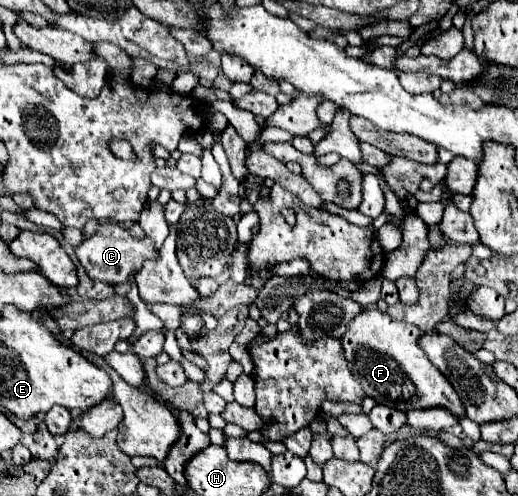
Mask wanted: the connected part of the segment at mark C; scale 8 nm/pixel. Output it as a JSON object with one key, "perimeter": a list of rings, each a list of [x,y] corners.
{"perimeter":[[[108,223],[108,227],[102,227],[96,235],[88,237],[76,249],[76,255],[78,255],[80,263],[88,263],[88,277],[98,279],[108,285],[128,283],[128,279],[142,269],[144,261],[160,259],[160,253],[154,249],[152,239],[148,239],[148,237],[136,239],[126,229],[122,229],[118,223]]]}

